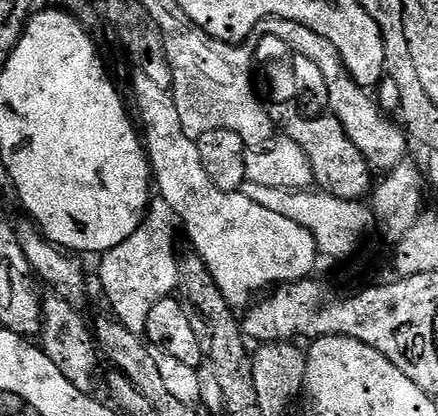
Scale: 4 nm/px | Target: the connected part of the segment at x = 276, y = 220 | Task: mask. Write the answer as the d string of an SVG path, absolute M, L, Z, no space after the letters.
M152 41L152 61L148 61L148 53L140 53L140 57L144 57L144 61L131 68L132 97L140 116L138 125L142 130L144 151L148 154L150 173L155 188L156 185L160 188L159 200L172 208L179 224L180 221L184 224L192 240L191 248L210 271L229 305L251 306L254 301L252 289L305 280L318 258L316 240L310 231L278 211L255 205L242 191L221 193L213 189L212 180L202 167L198 147L182 129L163 43L156 45L156 41Z

